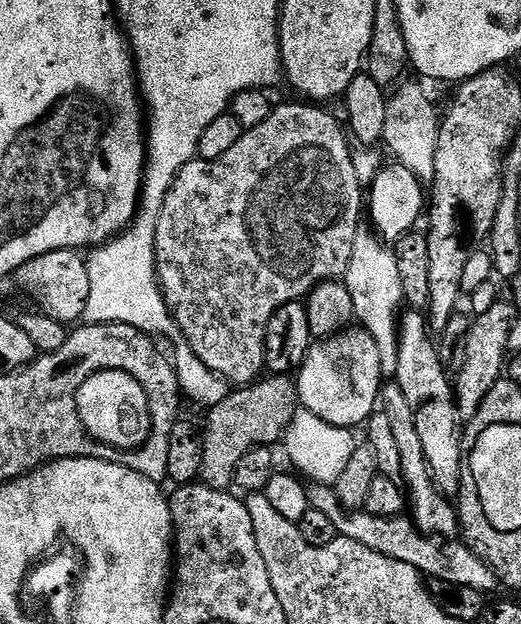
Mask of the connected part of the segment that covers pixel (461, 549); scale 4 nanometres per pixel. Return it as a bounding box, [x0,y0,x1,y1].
[310,484,499,595]

